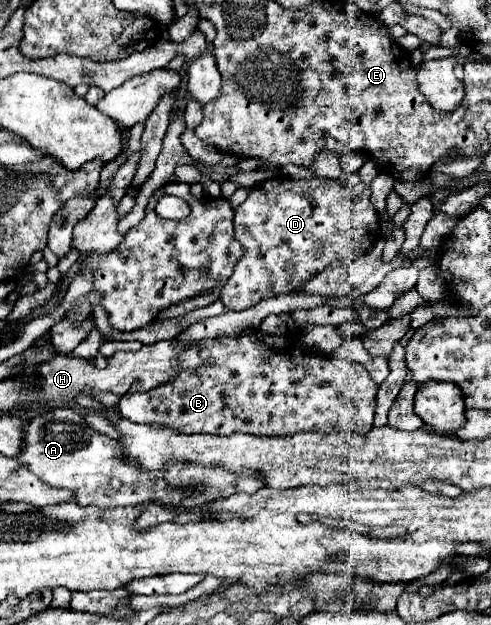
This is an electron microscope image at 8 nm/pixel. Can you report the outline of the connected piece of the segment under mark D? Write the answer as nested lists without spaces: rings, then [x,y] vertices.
[[[273,177],[251,187],[233,219],[235,239],[243,245],[245,255],[221,289],[221,301],[233,311],[243,311],[261,299],[297,291],[333,261],[351,261],[365,255],[381,237],[379,213],[370,196],[367,184],[349,187],[343,181],[319,177],[311,181]]]

